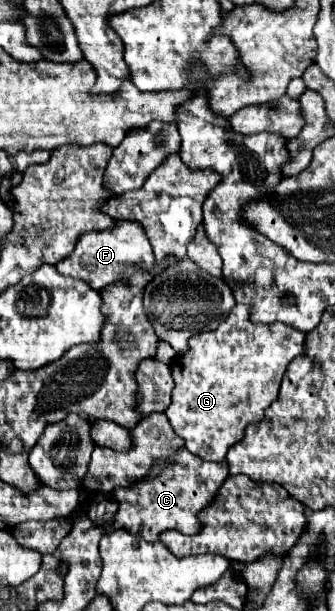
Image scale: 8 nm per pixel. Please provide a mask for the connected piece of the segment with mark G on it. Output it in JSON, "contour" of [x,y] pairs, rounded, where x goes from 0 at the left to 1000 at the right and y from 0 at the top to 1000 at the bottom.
{"contour":[[[704,496],[687,516],[639,542],[597,542],[561,558],[561,574],[537,581],[513,601],[519,640],[513,660],[490,673],[519,709],[549,718],[555,735],[615,755],[669,755],[675,738],[722,718],[728,702],[746,692],[782,686],[794,666],[830,650],[836,624],[884,581],[907,578],[913,545],[854,535],[848,529],[758,529],[746,522],[746,502]]]}

